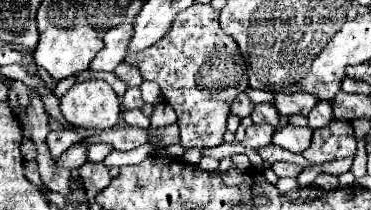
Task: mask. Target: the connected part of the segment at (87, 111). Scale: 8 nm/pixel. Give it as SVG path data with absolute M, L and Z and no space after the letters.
M85 80L61 96L61 112L77 128L101 132L117 126L121 104L105 80Z

